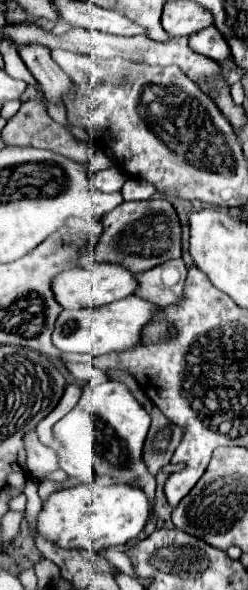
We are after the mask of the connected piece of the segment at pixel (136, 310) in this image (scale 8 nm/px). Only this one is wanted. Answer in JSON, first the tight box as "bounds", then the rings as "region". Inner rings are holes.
{"bounds":[53,296,159,356],"region":[[[127,296],[101,308],[81,308],[73,312],[63,310],[55,322],[53,344],[63,352],[83,352],[91,356],[133,348],[139,344],[141,328],[153,318],[157,310],[159,306],[153,306],[137,296]]]}

